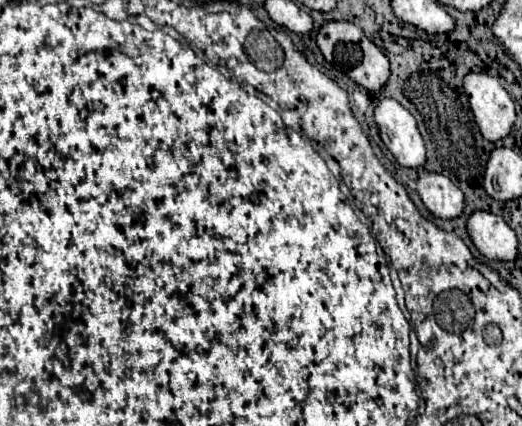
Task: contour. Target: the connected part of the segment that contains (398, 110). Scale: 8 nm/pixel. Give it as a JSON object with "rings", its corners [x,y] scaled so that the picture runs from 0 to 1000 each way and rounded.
{"rings":[[[726,235],[715,277],[734,338],[768,390],[803,394],[814,385],[814,338],[799,286],[761,235]]]}

